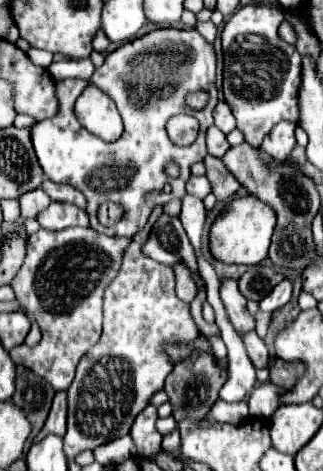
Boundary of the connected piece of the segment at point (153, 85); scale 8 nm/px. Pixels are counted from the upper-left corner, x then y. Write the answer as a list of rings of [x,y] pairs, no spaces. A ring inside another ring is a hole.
[[[158,29],[158,31],[152,31],[140,39],[134,39],[122,47],[118,47],[116,51],[112,51],[104,65],[100,69],[94,71],[92,79],[90,79],[98,89],[102,89],[106,95],[110,95],[122,115],[122,121],[124,121],[124,133],[118,141],[114,143],[108,143],[100,137],[96,137],[94,133],[88,133],[88,129],[84,129],[80,125],[80,121],[76,119],[74,115],[74,101],[78,99],[78,95],[84,91],[84,87],[88,85],[88,81],[82,81],[82,79],[64,79],[64,81],[58,81],[56,83],[56,95],[60,99],[60,111],[56,117],[52,119],[44,119],[44,121],[38,121],[34,123],[34,127],[30,129],[32,131],[32,143],[34,143],[34,151],[36,151],[36,157],[38,157],[38,163],[40,167],[44,169],[46,177],[54,183],[68,183],[76,189],[80,189],[88,201],[88,215],[90,215],[90,227],[96,229],[98,233],[104,233],[104,235],[112,235],[112,237],[132,237],[136,231],[140,231],[140,227],[144,227],[144,223],[148,221],[148,215],[152,213],[152,207],[158,205],[158,203],[166,203],[174,197],[184,197],[186,195],[186,179],[190,177],[190,165],[192,163],[198,163],[198,161],[204,161],[206,157],[206,143],[204,143],[204,135],[206,135],[206,129],[212,125],[212,111],[218,103],[218,91],[216,91],[216,53],[214,53],[214,47],[198,33],[198,31],[190,31],[190,29],[184,29],[184,31],[178,31],[178,29]],[[148,55],[148,79],[146,77],[140,77],[140,85],[138,83],[132,83],[132,75],[134,75],[134,65]],[[198,89],[204,89],[210,93],[210,101],[208,105],[202,109],[202,111],[192,111],[186,103],[184,103],[184,97],[190,93],[190,91],[198,91]],[[180,113],[188,113],[192,117],[198,119],[200,123],[200,131],[198,131],[198,137],[192,145],[188,147],[178,147],[174,145],[170,139],[168,139],[168,133],[166,133],[166,121],[172,117],[172,115],[180,115]],[[168,163],[176,163],[180,167],[180,177],[174,179],[166,173],[166,165]],[[164,185],[170,185],[170,193],[164,193]],[[104,201],[114,201],[114,203],[120,203],[124,207],[124,217],[114,225],[114,227],[102,227],[96,219],[96,209],[100,203]]]

